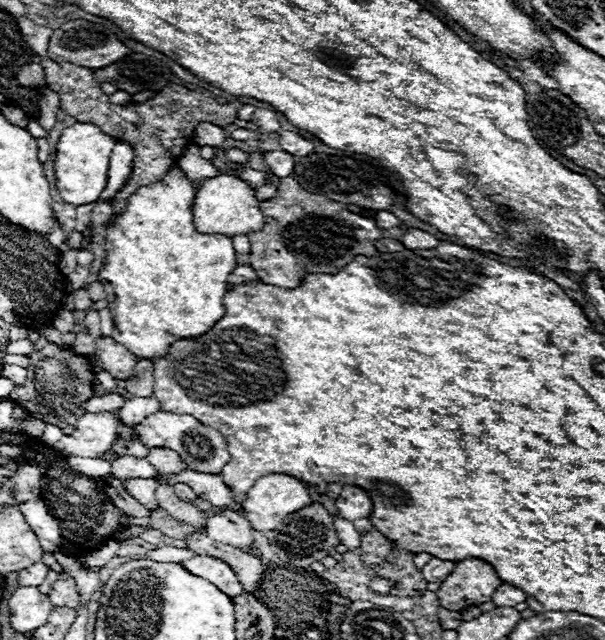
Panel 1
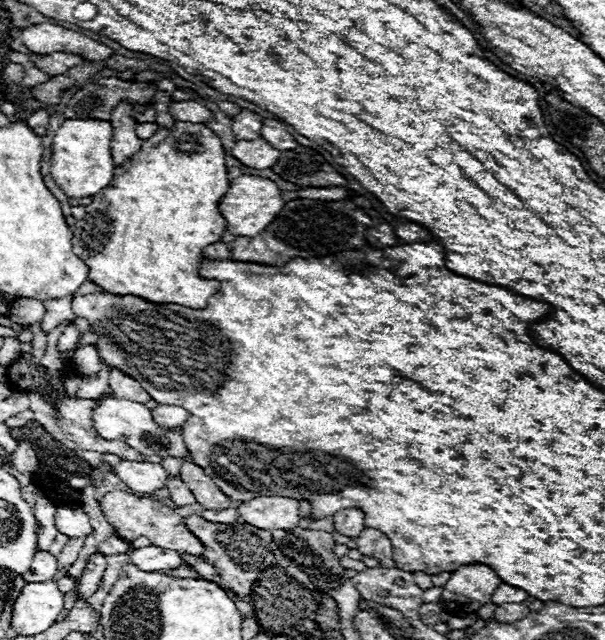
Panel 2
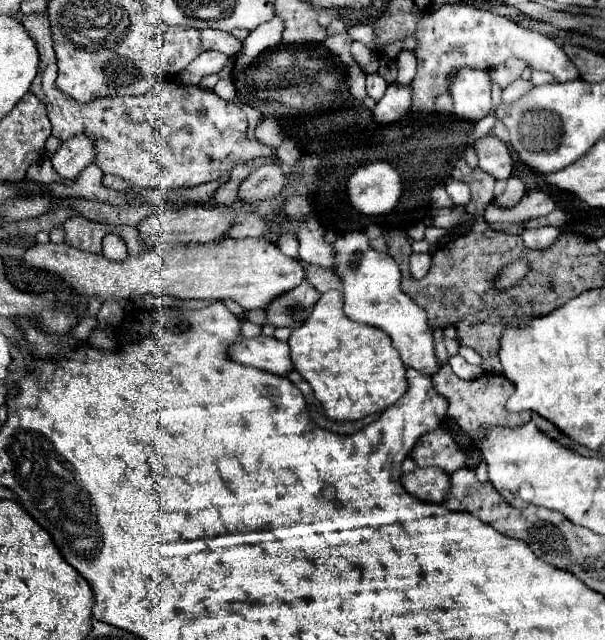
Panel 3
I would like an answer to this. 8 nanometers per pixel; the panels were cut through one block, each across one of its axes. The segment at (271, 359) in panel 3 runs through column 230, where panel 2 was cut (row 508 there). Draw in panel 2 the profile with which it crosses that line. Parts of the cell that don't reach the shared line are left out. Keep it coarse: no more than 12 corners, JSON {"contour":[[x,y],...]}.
{"contour":[[344,508],[332,518],[336,532],[356,538],[364,528],[364,512]]}

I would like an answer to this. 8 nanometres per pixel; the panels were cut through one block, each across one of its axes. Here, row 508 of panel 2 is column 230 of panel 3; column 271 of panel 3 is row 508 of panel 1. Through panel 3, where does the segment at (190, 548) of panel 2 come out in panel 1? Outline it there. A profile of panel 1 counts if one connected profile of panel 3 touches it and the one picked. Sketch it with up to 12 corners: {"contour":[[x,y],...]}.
{"contour":[[152,478],[124,482],[124,488],[144,508],[156,510],[156,482]]}

